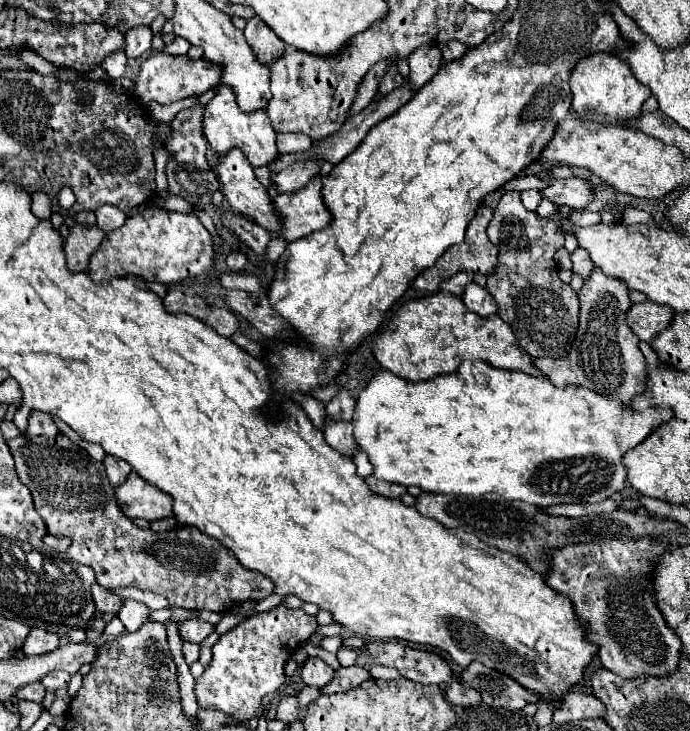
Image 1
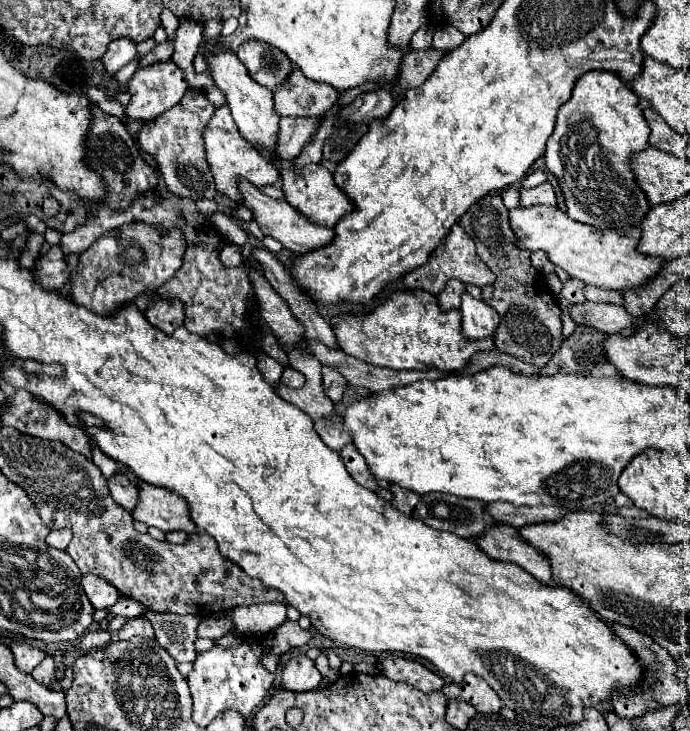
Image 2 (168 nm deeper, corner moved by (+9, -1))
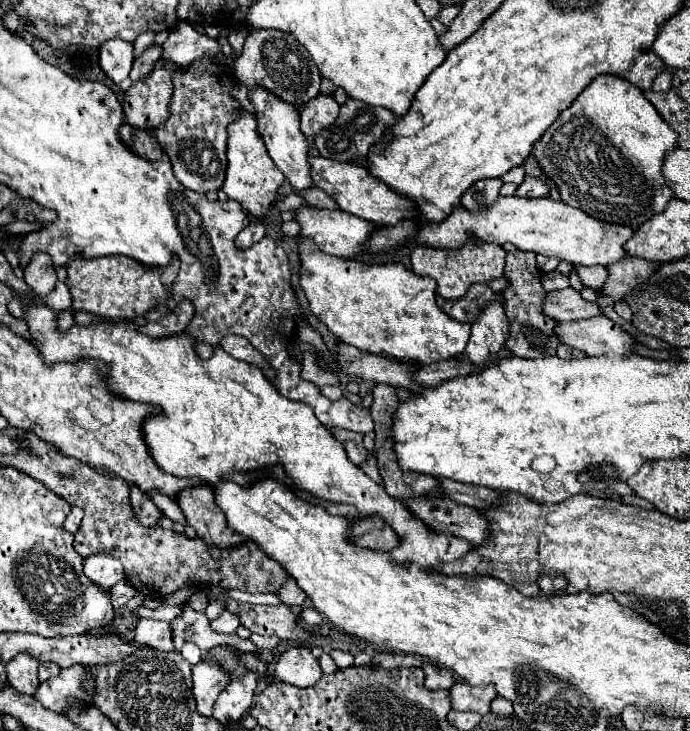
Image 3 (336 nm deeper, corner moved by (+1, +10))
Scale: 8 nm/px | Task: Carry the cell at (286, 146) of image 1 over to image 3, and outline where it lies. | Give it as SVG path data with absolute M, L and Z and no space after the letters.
M319 94L301 110L301 130L305 136L317 136L337 120L339 104L333 96Z

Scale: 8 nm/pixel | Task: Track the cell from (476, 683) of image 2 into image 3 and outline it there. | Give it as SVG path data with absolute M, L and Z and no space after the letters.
M465 682L453 684L451 692L451 708L459 712L479 712L487 714L491 700L497 696L493 684L479 688L479 686L469 686Z

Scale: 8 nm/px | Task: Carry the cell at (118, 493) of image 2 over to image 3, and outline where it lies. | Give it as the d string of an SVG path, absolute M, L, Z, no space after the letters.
M131 486L131 506L133 506L135 518L139 524L143 524L145 528L157 528L159 526L163 512L137 486Z

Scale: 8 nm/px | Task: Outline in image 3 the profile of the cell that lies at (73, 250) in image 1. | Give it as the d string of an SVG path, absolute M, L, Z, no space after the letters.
M43 252L35 254L23 272L25 272L25 276L23 276L25 284L35 294L47 296L55 288L57 276L55 276L55 268L53 268L53 264L51 264L47 254L43 254Z

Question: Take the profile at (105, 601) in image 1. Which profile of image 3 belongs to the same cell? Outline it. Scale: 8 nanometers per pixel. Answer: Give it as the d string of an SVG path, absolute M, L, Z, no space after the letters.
M109 554L87 556L83 560L83 572L91 582L95 582L97 586L101 586L105 590L109 590L117 582L125 580L121 562L117 558L113 558L113 556L109 556Z

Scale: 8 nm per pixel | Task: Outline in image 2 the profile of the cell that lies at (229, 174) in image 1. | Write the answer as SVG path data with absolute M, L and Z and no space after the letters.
M241 183L241 197L243 197L241 205L247 207L247 209L251 209L253 221L259 225L259 229L265 235L281 241L293 253L299 253L299 255L301 253L307 253L311 249L317 249L317 247L327 245L333 239L333 229L327 229L323 225L315 225L315 223L307 221L301 213L293 211L291 205L287 205L285 201L277 201L277 199L267 197L261 189L253 187L253 183Z

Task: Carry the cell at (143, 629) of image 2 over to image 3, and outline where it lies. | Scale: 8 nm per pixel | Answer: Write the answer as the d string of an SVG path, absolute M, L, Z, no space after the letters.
M143 618L137 624L135 630L135 642L139 646L149 646L157 648L161 652L173 652L173 634L171 634L171 624L161 622L161 620L151 620Z

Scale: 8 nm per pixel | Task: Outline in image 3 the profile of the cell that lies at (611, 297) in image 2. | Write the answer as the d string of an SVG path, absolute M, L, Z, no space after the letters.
M573 266L573 268L581 278L581 282L589 288L601 288L607 278L607 272L603 266Z

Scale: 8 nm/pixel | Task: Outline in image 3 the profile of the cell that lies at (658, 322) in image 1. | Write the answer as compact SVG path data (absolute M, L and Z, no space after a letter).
M573 288L565 290L553 290L547 292L543 306L545 314L557 322L571 322L571 320L583 320L589 316L599 316L599 306L593 302L585 302L581 294Z

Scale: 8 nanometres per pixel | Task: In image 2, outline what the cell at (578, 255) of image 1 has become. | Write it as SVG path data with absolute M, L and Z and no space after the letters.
M569 277L565 283L563 283L563 289L561 289L561 295L565 299L569 299L571 303L585 303L585 283L581 283L579 279L573 279Z

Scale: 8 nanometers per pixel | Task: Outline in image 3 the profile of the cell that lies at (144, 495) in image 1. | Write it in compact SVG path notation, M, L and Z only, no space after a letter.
M209 486L185 488L177 496L177 504L181 506L187 524L197 532L201 540L205 540L205 544L217 544L219 548L231 548L235 544L251 542L251 538L245 538L227 526L225 514L215 504L213 488Z

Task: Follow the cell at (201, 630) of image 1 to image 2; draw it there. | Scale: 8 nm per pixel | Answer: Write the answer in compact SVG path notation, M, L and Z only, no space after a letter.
M201 619L199 627L197 627L197 637L207 637L207 639L219 639L225 633L229 633L233 629L233 621L231 619Z

